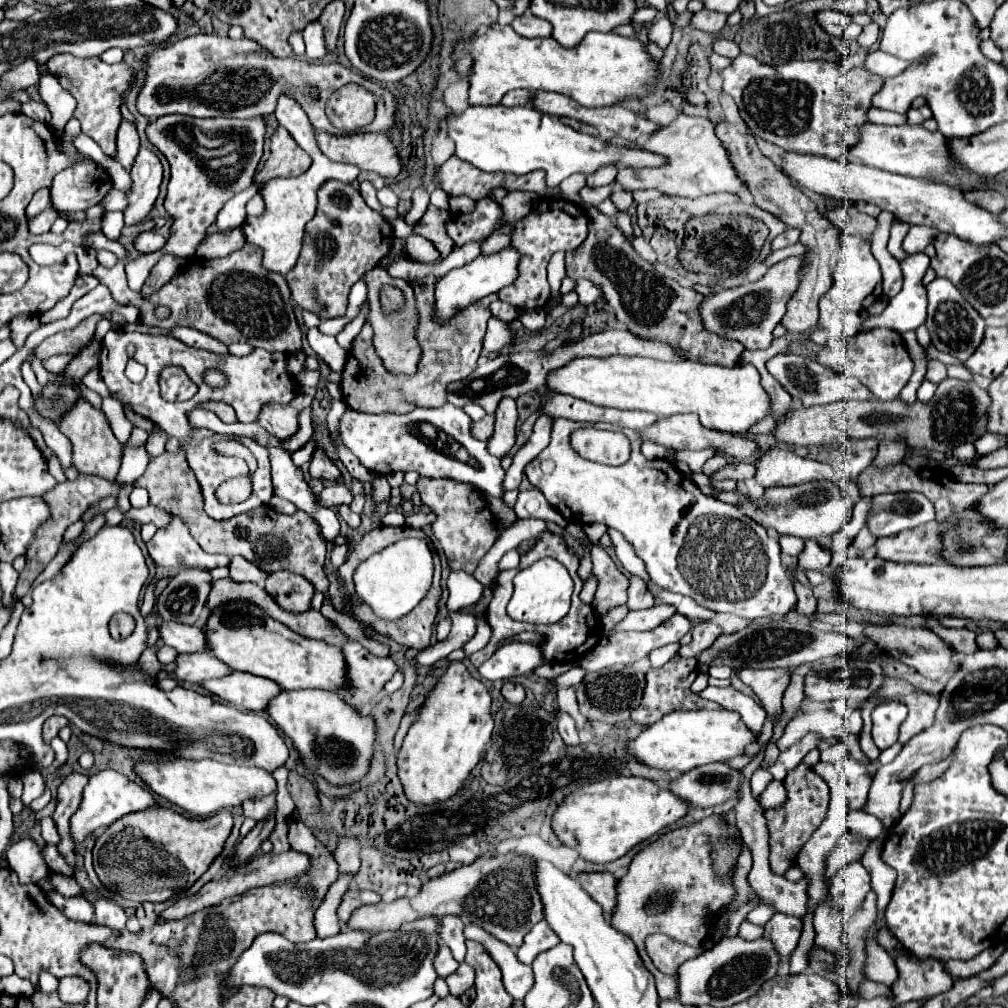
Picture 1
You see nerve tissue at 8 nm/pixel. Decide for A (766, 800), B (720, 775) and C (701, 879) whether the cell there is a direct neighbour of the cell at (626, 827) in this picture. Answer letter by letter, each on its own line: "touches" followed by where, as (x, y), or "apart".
A: apart
B: touches (677, 795)
C: touches (658, 834)

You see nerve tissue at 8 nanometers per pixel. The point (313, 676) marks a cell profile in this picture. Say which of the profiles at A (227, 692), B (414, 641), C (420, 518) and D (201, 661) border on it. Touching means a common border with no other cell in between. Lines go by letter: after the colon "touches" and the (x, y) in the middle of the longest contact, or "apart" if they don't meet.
A: touches (260, 676)
B: apart
C: apart
D: touches (220, 660)

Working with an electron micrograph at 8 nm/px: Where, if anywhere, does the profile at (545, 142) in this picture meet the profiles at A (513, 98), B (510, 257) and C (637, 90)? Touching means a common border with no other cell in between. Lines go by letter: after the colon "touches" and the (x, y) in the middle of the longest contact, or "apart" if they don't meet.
A: touches (513, 105)
B: apart
C: touches (484, 105)

